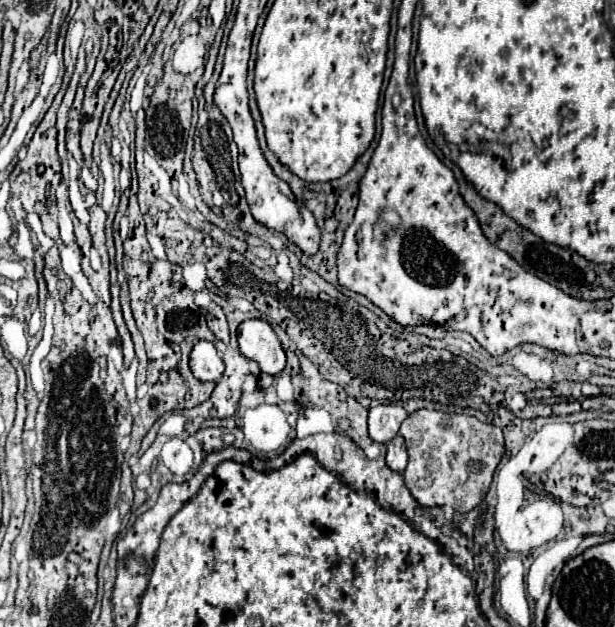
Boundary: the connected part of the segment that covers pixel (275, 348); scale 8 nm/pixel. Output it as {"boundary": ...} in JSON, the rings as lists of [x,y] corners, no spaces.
{"boundary":[[[249,319],[239,325],[239,351],[259,363],[263,373],[277,375],[285,367],[285,351],[273,327],[263,319]]]}

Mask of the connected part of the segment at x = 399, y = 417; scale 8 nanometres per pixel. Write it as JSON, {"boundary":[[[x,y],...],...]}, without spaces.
{"boundary":[[[377,405],[369,409],[369,435],[377,443],[391,441],[403,419],[407,417],[407,411],[401,405]]]}

